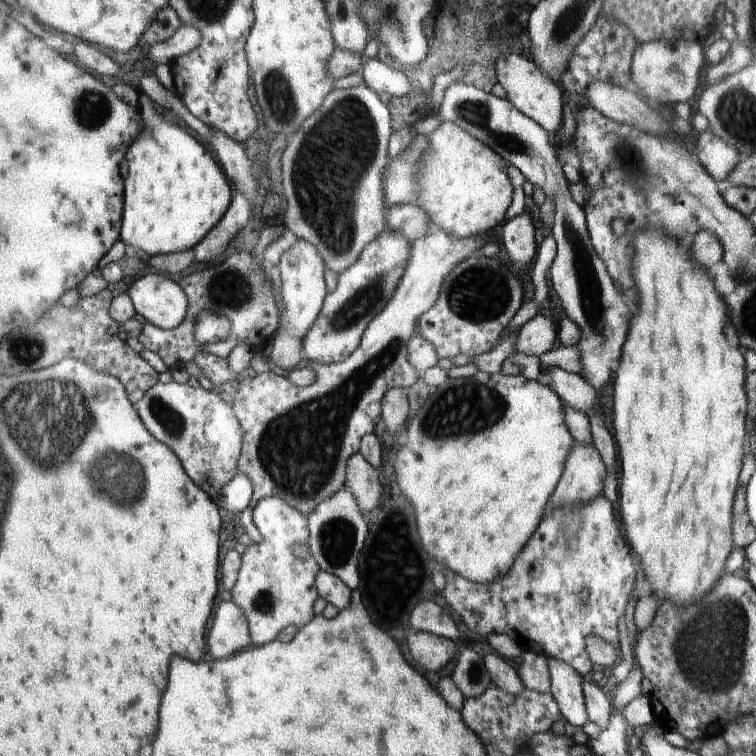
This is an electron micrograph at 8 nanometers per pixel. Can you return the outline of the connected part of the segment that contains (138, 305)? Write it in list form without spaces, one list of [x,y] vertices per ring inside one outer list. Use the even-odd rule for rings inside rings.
[[[146,274],[130,286],[127,295],[135,312],[160,329],[177,328],[187,316],[186,294],[166,276]]]

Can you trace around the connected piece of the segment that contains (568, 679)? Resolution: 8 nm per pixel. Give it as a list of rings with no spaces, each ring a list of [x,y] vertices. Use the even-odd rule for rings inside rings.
[[[546,657],[551,690],[561,716],[572,726],[582,726],[588,721],[583,695],[583,676],[559,658]]]

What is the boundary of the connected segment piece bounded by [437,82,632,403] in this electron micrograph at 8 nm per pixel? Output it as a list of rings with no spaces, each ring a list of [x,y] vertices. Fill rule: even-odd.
[[[456,82],[448,86],[437,115],[442,121],[453,122],[489,146],[506,164],[518,168],[533,186],[538,186],[553,201],[555,215],[551,234],[556,240],[557,254],[548,269],[547,278],[558,294],[567,316],[580,329],[578,346],[583,362],[580,376],[595,388],[600,403],[599,391],[618,364],[632,312],[626,308],[626,304],[622,304],[611,276],[608,276],[604,263],[599,259],[600,255],[592,246],[584,210],[571,197],[569,182],[548,141],[547,132],[537,122],[522,114],[508,99]]]

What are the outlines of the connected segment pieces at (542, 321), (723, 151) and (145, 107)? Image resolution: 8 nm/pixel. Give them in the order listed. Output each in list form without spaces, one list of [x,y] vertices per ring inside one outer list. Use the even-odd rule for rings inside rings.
[[[537,314],[521,327],[515,350],[535,357],[557,347],[558,325],[547,316]]]
[[[710,130],[697,136],[697,148],[694,154],[721,188],[727,185],[731,170],[734,170],[742,158],[733,146],[728,146]]]
[[[139,93],[138,110],[141,112],[144,130],[128,150],[128,176],[123,182],[124,203],[119,240],[146,252],[150,257],[182,253],[194,249],[213,229],[228,211],[232,201],[231,184],[220,165],[214,162],[186,128],[165,121],[153,108],[152,100]]]

